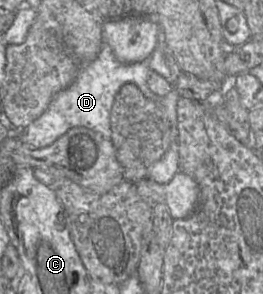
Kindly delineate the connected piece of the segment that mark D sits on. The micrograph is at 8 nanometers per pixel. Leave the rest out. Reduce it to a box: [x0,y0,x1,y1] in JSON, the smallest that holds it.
[22,43,181,184]

